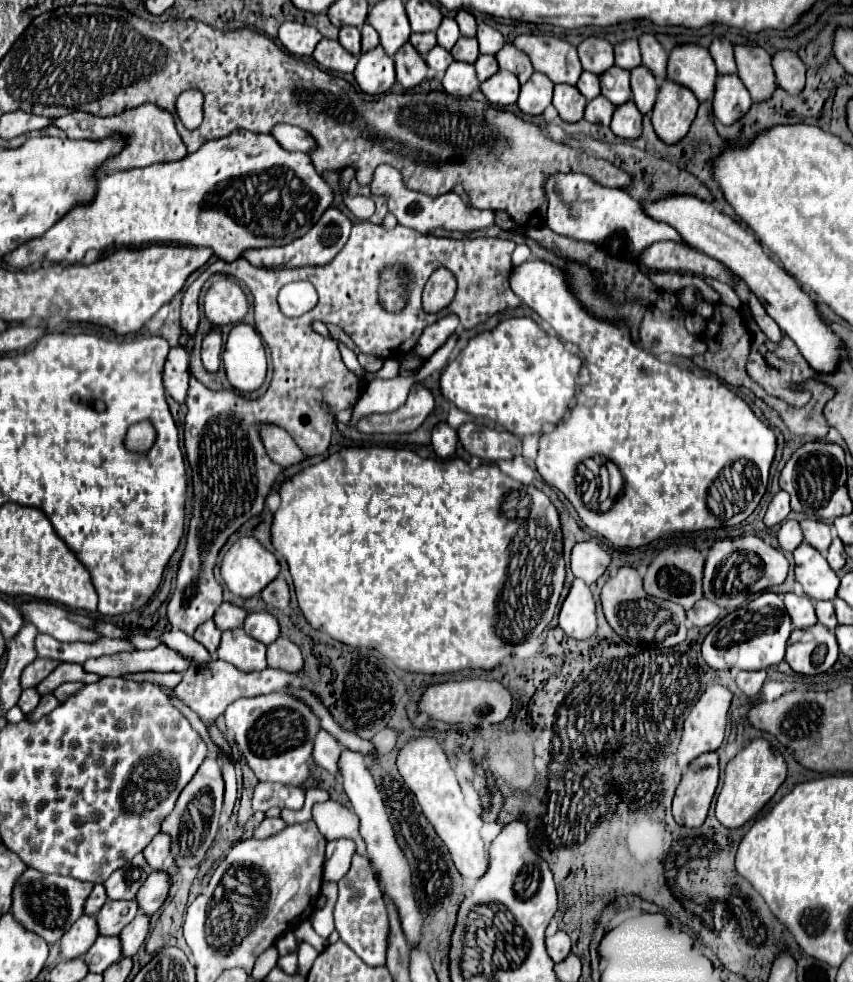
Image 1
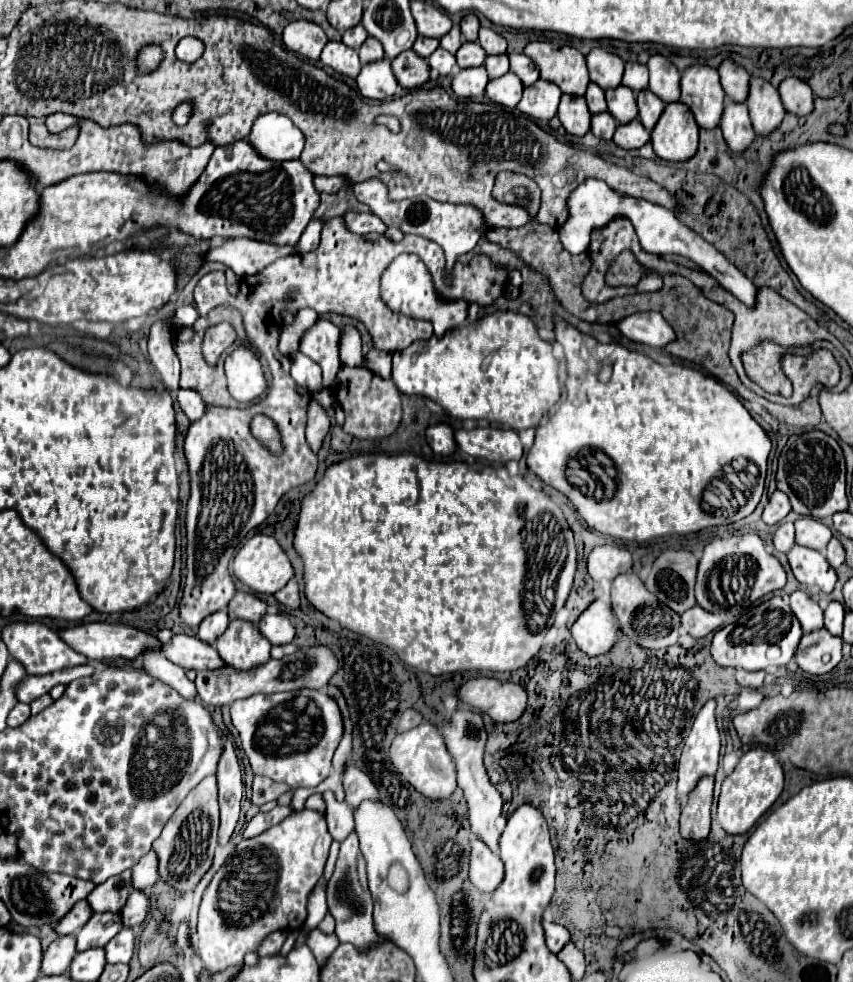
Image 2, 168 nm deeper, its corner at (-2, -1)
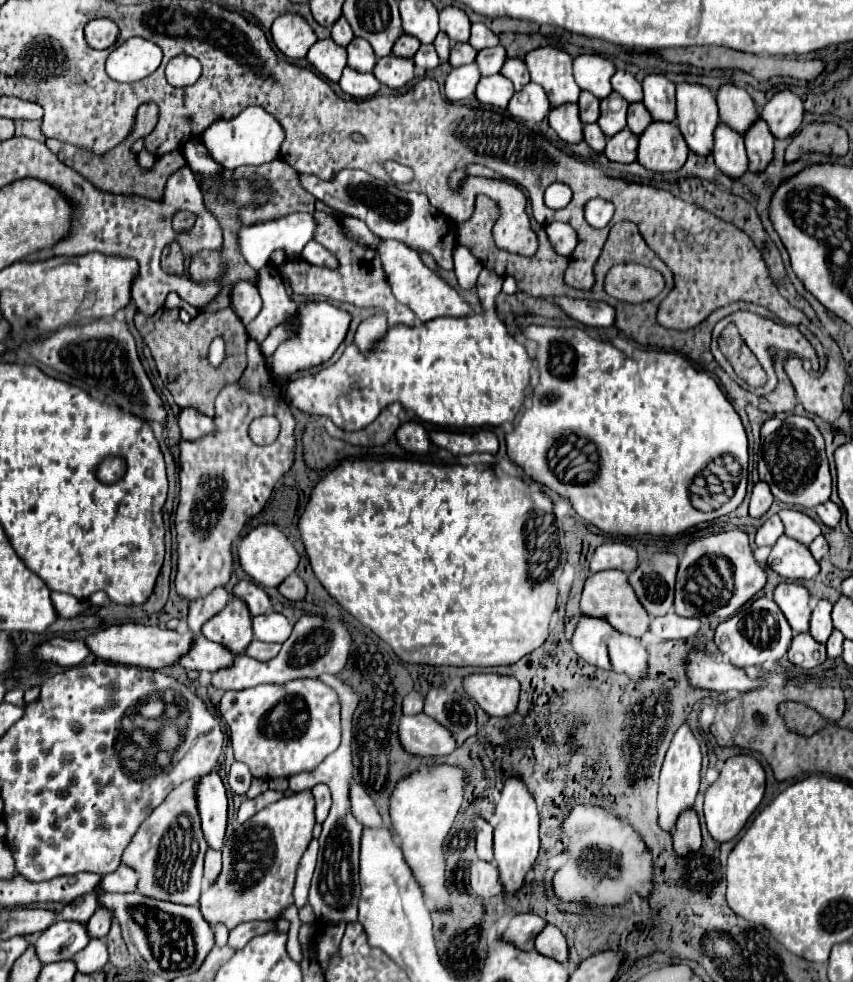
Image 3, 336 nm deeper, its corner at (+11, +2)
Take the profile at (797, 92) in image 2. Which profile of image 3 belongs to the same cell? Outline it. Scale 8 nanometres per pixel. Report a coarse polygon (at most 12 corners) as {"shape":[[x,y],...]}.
{"shape":[[789,89],[769,99],[761,117],[775,137],[801,125],[803,101]]}

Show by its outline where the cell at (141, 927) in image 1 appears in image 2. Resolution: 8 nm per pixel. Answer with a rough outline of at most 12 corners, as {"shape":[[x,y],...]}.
{"shape":[[122,928],[104,948],[108,964],[128,964],[134,934]]}

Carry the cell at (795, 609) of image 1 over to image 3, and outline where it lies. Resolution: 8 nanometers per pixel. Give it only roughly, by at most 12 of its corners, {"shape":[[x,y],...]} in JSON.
{"shape":[[779,583],[775,603],[795,633],[809,631],[809,593]]}

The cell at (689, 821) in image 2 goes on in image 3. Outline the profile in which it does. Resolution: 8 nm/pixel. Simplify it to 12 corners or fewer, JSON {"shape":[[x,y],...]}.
{"shape":[[685,809],[673,827],[679,855],[701,847],[695,809]]}

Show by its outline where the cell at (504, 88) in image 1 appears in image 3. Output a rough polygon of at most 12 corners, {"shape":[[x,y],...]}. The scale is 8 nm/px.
{"shape":[[501,73],[481,77],[475,97],[505,109],[513,83]]}

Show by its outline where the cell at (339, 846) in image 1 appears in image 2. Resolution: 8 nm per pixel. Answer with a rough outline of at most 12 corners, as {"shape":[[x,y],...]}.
{"shape":[[324,792],[328,832],[342,842],[354,830],[354,810]]}

